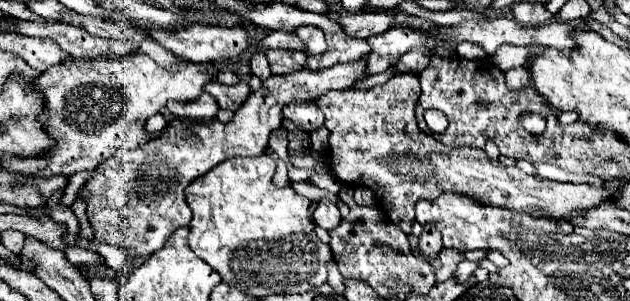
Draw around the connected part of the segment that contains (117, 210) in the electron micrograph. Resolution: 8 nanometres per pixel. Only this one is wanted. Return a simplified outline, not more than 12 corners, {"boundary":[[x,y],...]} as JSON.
{"boundary":[[367,62],[269,76],[227,124],[171,122],[83,190],[95,238],[131,258],[191,222],[185,188],[261,156],[289,102],[365,80]]}

